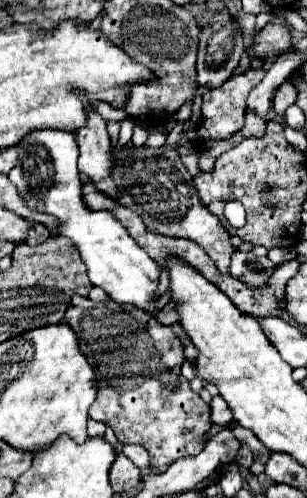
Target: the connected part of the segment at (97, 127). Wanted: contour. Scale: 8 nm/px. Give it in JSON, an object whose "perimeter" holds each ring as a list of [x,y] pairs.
{"perimeter":[[[89,110],[89,122],[75,132],[75,140],[79,146],[79,172],[89,176],[97,192],[107,194],[109,198],[119,198],[119,188],[111,180],[113,156],[109,154],[111,140],[107,122],[95,110]]]}

